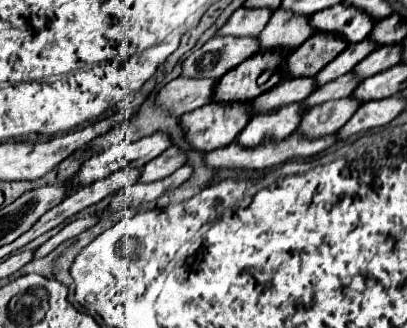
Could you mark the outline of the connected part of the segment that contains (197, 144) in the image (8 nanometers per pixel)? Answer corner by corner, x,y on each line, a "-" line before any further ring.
208,103
192,113
184,113
180,117
180,125
184,129
184,139
196,151
212,151
224,145
230,145
236,135
244,129
250,121
248,109
250,103
236,103
236,105
218,105

